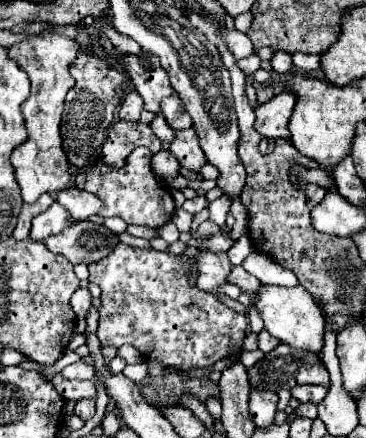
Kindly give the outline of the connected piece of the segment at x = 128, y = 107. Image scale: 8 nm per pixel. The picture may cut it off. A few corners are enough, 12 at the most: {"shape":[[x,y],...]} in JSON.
{"shape":[[135,90],[125,96],[119,116],[139,120],[143,100]]}

